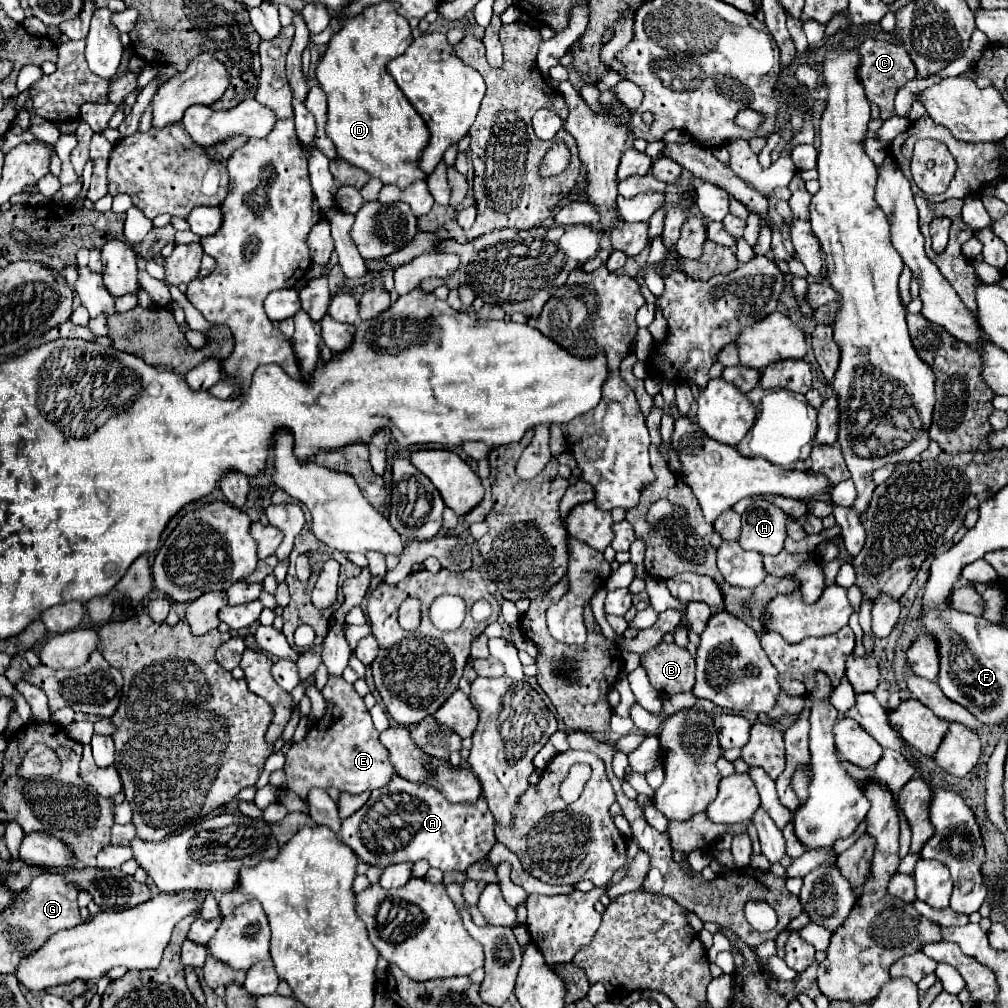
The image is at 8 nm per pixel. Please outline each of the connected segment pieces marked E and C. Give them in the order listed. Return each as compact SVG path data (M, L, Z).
M329 674L321 694L327 704L323 718L285 754L287 760L283 770L287 774L287 788L299 798L307 798L311 788L337 788L339 792L361 794L385 786L395 770L389 762L387 748L379 742L379 732L371 722L363 698L355 692L353 684L347 684L341 676L333 674Z
M869 38L869 42L863 42L857 46L857 52L861 56L861 64L857 68L857 78L865 88L865 96L869 102L875 102L881 110L881 120L887 120L895 114L893 108L893 100L897 90L911 78L917 76L915 66L911 62L911 58L907 56L903 44L899 42L885 42L885 40L873 40Z

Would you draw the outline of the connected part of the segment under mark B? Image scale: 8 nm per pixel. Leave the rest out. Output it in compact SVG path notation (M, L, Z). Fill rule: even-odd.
M661 642L651 652L643 652L641 666L647 672L651 686L661 696L687 692L695 686L695 660L687 648L681 648L675 642Z

